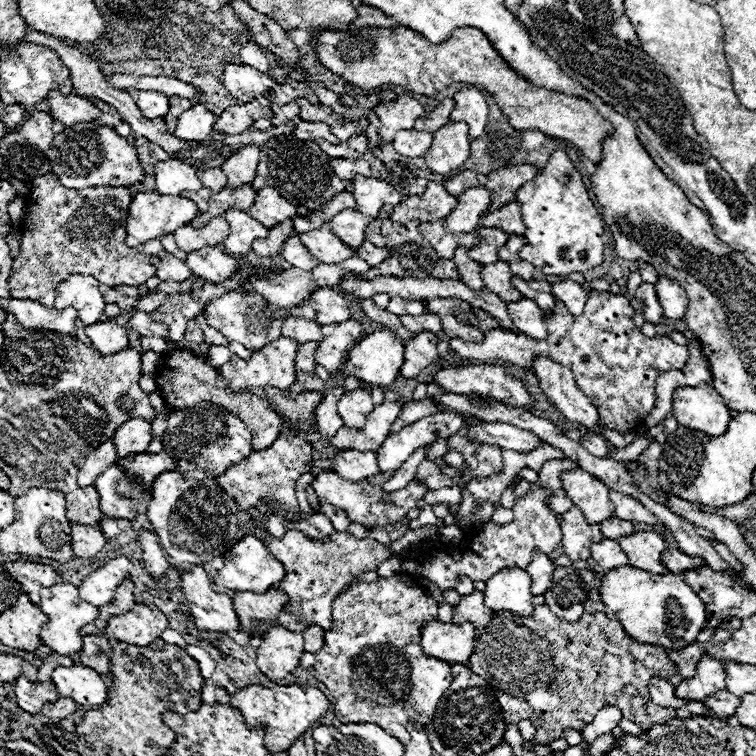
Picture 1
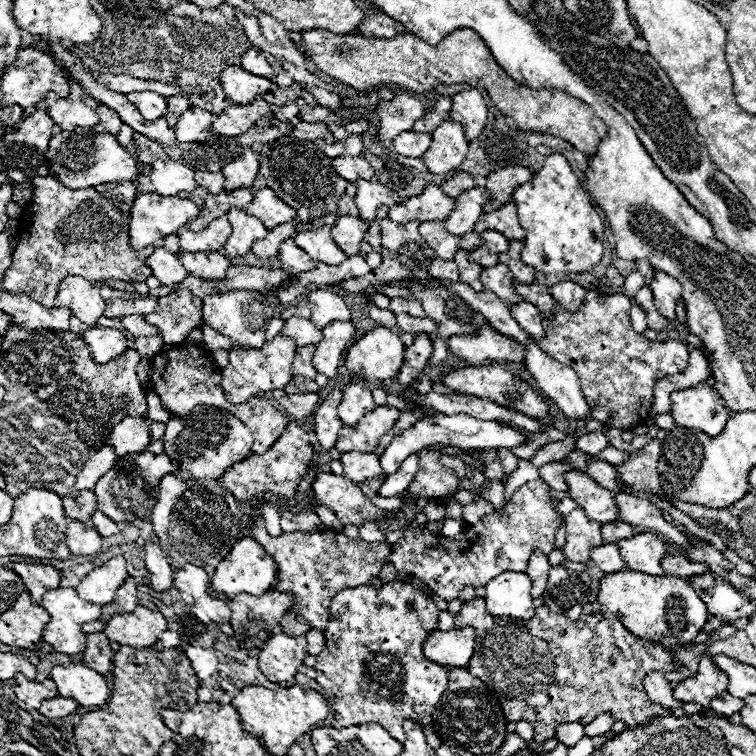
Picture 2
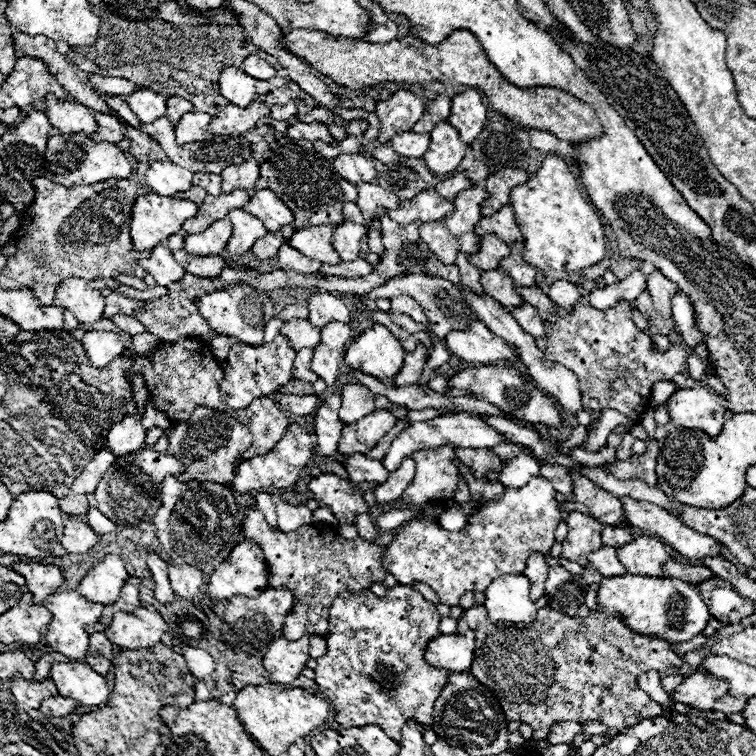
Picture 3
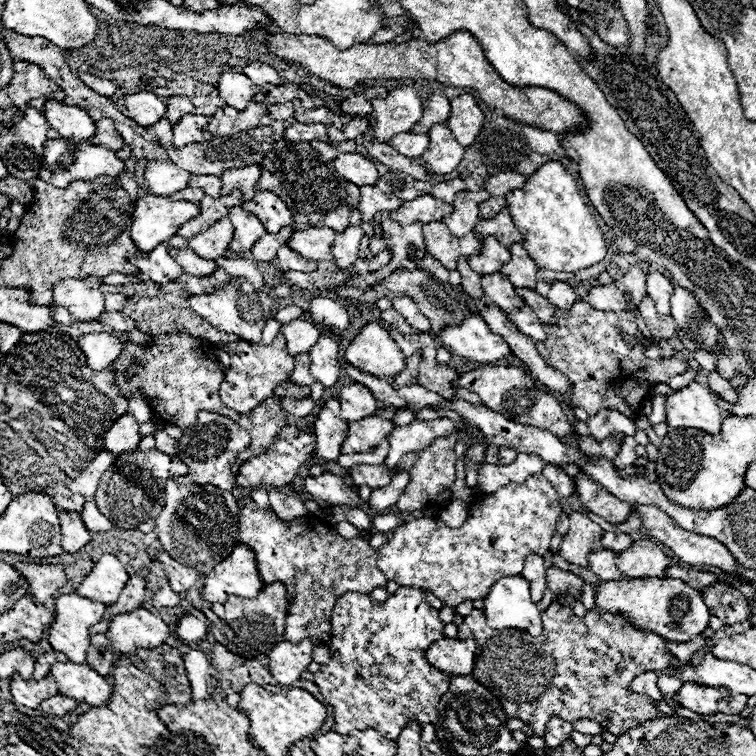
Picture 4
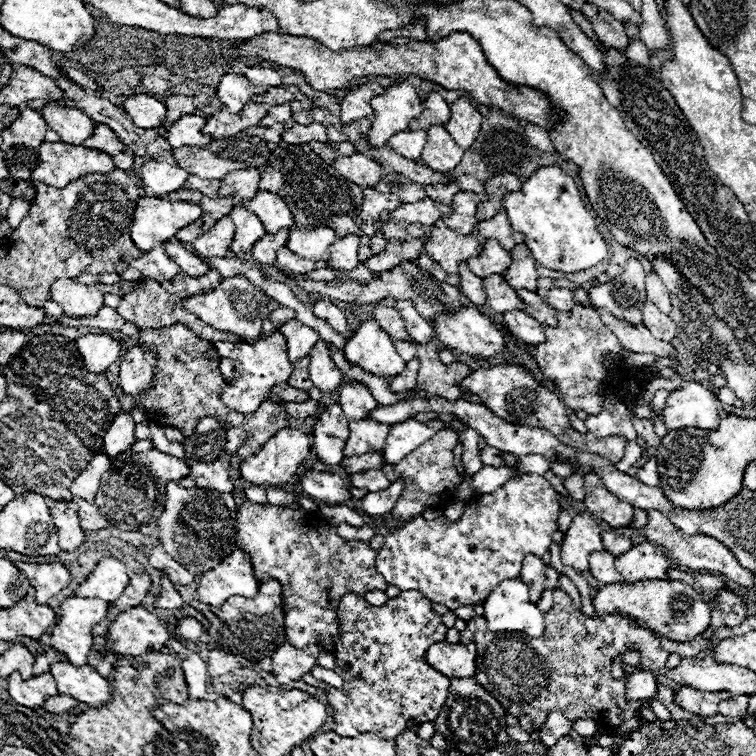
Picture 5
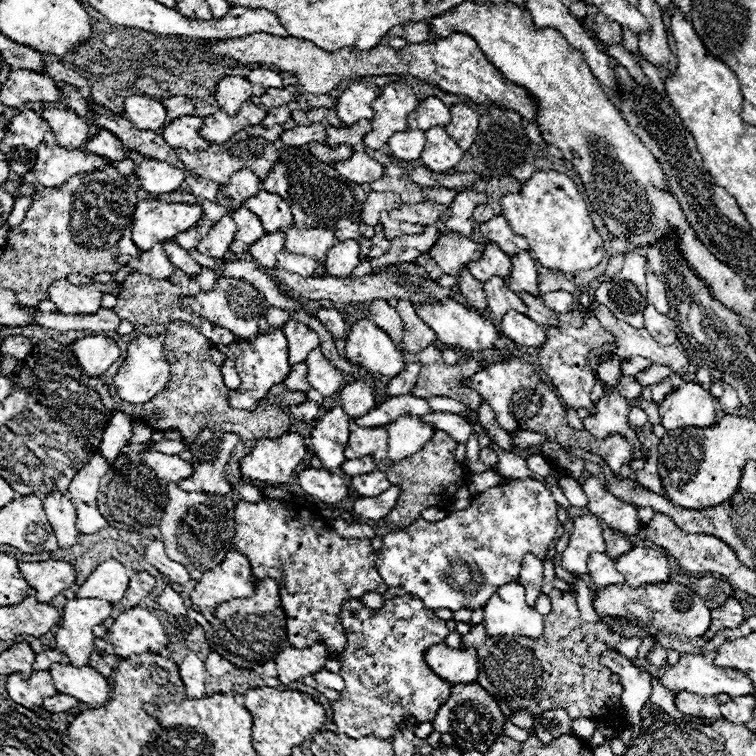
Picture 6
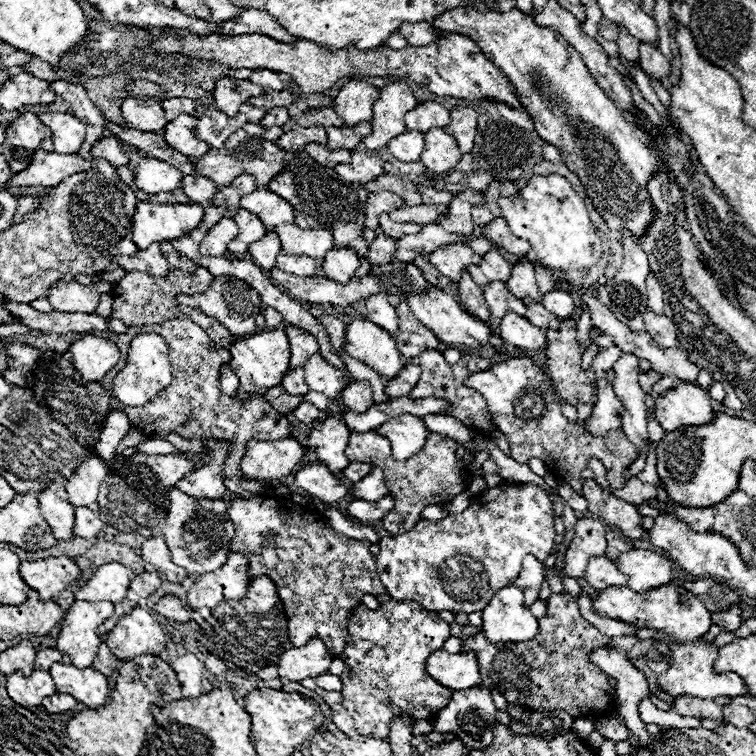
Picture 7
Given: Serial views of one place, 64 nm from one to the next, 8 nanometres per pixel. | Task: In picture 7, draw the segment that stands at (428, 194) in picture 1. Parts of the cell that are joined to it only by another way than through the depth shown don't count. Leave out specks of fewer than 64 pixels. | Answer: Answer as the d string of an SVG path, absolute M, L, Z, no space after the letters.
M420 204L420 206L402 206L390 214L396 222L414 222L414 224L428 224L436 222L440 214L446 214L446 206L436 204Z

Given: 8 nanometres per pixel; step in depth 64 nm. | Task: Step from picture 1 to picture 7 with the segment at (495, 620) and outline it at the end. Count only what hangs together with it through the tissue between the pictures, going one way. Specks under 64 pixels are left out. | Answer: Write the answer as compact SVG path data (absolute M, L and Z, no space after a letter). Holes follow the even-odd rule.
M552 594L548 598L548 612L540 618L540 628L542 632L538 636L524 642L492 644L482 630L466 638L462 650L476 652L482 686L498 690L510 704L534 712L566 710L572 718L604 718L612 712L616 714L616 688L608 684L608 674L590 662L586 650L586 646L590 646L590 652L610 646L610 636L580 616L576 598L570 594ZM542 644L546 644L546 648Z

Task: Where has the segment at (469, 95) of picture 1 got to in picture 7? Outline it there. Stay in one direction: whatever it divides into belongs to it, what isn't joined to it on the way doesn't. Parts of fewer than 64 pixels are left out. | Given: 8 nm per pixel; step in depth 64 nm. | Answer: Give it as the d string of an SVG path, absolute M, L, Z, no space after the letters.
M464 106L454 108L450 114L452 114L452 122L444 130L448 130L448 134L452 134L456 138L460 152L466 154L474 146L478 114L472 108L464 108Z

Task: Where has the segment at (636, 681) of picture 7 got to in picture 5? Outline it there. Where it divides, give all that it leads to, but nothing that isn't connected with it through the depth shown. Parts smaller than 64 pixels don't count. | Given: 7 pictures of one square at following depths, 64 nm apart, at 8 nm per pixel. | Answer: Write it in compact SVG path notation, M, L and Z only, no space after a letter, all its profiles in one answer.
M630 672L628 686L626 686L626 698L628 700L640 700L640 698L654 698L656 696L656 676L652 672Z

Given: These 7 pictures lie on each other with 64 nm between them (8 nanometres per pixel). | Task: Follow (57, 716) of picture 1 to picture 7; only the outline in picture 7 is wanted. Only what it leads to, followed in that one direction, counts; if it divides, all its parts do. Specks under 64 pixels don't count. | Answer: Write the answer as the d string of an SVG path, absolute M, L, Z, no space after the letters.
M58 692L58 694L54 694L54 696L48 696L48 698L44 698L44 702L42 702L42 706L50 712L50 714L60 714L60 712L66 712L66 710L72 710L72 708L76 708L76 698L72 698L72 696L68 696L68 694L62 694L62 692Z

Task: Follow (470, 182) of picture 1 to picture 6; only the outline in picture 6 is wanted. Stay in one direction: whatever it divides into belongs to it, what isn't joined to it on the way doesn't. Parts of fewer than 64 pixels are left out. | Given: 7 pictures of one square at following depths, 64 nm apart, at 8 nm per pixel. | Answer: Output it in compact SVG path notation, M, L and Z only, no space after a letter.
M424 186L422 190L424 190L426 200L436 202L436 204L446 204L446 206L452 204L452 200L454 200L454 196L458 192L456 188L428 188L428 186Z

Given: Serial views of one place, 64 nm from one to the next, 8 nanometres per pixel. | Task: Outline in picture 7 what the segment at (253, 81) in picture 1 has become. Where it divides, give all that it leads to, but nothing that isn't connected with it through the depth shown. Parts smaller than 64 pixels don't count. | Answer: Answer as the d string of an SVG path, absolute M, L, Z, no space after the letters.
M222 78L214 86L214 102L218 110L222 110L228 116L236 116L238 108L248 102L252 96L262 96L264 90L258 84L252 84L248 80L238 78Z

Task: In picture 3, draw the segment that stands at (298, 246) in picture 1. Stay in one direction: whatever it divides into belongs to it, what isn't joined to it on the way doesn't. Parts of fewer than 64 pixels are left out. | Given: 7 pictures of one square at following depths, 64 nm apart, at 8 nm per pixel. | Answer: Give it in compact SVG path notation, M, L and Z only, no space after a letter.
M288 242L280 246L278 260L282 270L294 270L300 274L312 274L320 268L320 262L312 262L312 258L304 258L304 254L298 254L298 250L292 248Z

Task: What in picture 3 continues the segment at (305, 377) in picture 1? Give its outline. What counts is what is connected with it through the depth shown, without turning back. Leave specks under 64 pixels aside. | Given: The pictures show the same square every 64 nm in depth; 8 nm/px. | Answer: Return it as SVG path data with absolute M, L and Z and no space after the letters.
M292 378L292 382L288 382L288 386L282 386L278 392L282 392L282 394L298 394L298 396L306 396L306 394L314 394L314 386L312 386L310 382Z

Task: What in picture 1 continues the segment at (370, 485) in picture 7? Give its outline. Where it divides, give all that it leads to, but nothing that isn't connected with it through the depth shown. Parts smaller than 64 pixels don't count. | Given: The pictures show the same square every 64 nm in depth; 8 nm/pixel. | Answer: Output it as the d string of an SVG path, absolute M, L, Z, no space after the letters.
M340 450L334 458L334 472L346 480L358 482L378 474L376 454L374 452L360 452L360 450Z

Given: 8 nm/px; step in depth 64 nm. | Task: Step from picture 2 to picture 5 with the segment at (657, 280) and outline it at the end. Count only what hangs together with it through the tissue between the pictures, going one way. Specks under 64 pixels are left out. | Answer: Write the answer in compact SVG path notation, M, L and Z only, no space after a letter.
M648 272L646 276L646 294L662 314L670 314L670 290L664 286L656 272Z

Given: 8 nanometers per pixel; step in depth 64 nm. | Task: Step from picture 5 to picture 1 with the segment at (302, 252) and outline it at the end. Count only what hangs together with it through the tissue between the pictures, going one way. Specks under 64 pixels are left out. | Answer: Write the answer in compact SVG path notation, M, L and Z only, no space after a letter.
M324 222L322 228L318 228L318 230L300 234L300 240L312 252L312 256L316 260L326 262L326 264L338 264L356 254L356 250L352 250L350 246L340 242L340 238L330 230L328 222Z

